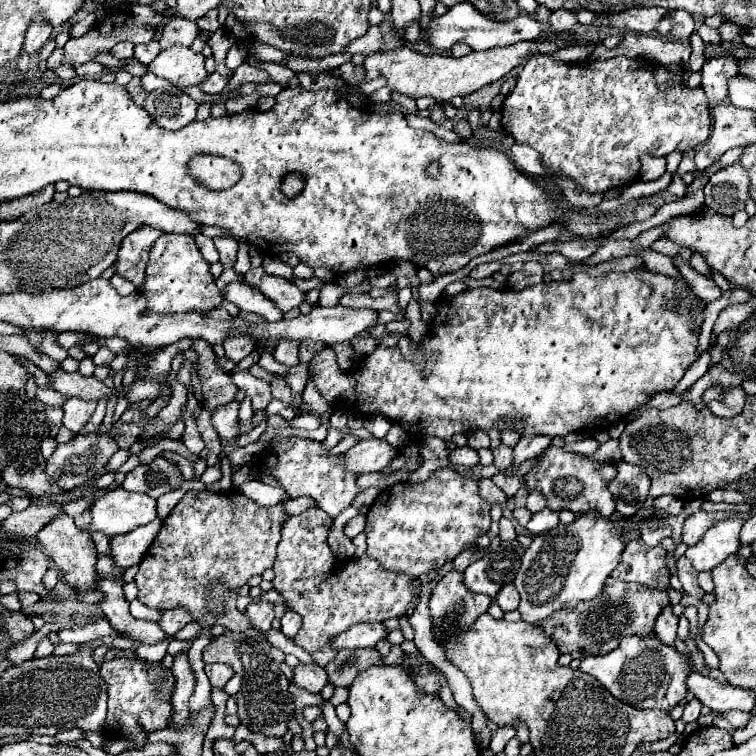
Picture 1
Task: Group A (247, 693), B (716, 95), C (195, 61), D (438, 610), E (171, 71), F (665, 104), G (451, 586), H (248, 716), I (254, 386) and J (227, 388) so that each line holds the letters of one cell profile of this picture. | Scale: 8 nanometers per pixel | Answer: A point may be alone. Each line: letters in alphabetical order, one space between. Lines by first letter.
A H
B
C E
D G
F
I
J

